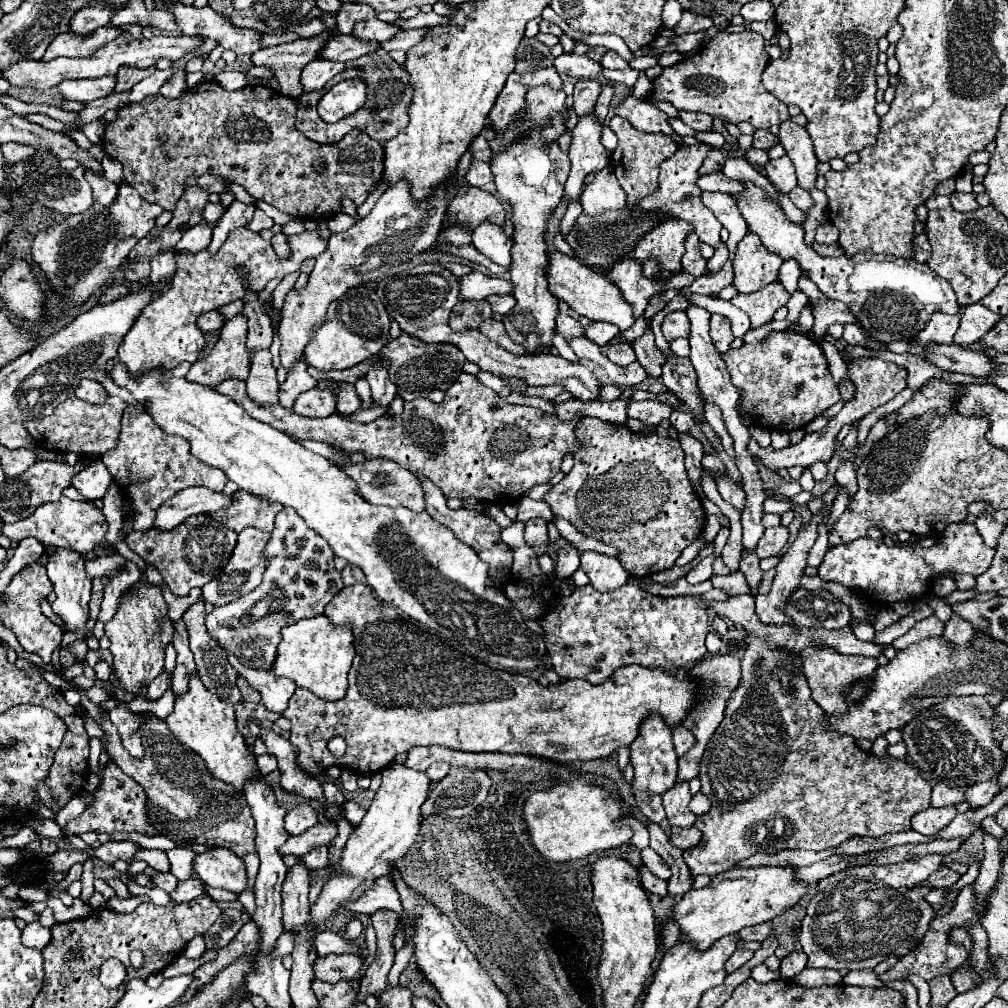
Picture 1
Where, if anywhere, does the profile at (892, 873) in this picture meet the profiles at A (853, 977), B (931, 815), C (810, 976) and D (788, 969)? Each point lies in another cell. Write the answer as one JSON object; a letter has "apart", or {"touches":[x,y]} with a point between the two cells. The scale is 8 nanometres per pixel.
{"A":{"touches":[861,968]},"B":"apart","C":{"touches":[822,968]},"D":{"touches":[807,957]}}

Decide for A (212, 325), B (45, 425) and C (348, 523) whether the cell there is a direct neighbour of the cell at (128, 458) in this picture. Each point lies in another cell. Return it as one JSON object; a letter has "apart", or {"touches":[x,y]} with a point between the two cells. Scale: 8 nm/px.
{"A":"apart","B":{"touches":[119,433]},"C":{"touches":[185,439]}}

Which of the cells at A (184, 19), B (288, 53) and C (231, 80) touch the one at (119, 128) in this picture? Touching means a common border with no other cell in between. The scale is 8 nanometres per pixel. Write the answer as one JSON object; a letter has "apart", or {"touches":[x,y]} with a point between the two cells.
{"A":"apart","B":{"touches":[287,95]},"C":{"touches":[235,89]}}

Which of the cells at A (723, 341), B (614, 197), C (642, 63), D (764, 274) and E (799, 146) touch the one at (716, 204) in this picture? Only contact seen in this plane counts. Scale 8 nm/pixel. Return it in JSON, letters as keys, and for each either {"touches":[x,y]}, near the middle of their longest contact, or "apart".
{"A":"apart","B":"apart","C":"apart","D":{"touches":[737,244]},"E":"apart"}

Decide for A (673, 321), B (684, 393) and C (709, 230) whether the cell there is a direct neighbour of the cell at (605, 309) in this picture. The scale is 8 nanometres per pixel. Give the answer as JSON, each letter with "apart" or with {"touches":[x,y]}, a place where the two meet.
{"A":"apart","B":"apart","C":{"touches":[594,271]}}

